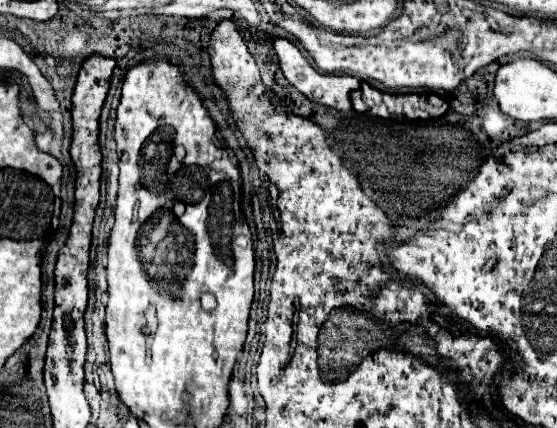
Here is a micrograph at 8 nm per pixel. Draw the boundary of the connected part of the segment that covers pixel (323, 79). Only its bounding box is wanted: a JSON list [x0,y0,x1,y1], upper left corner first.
[273,38,359,110]

